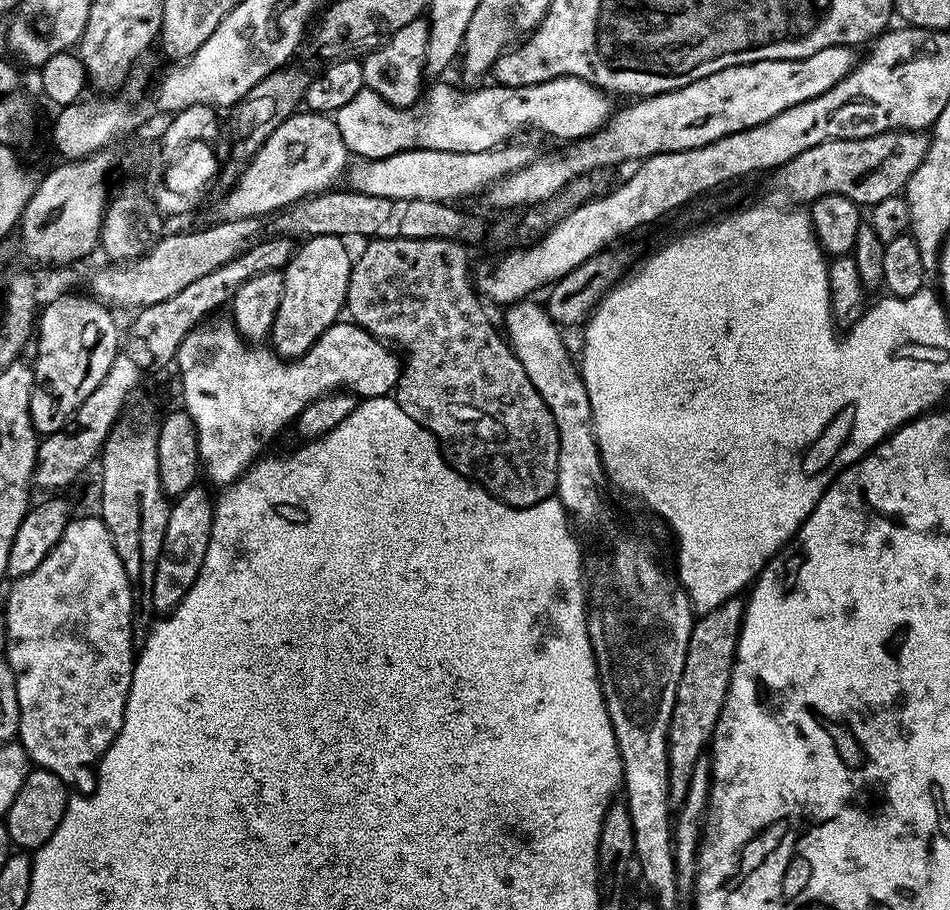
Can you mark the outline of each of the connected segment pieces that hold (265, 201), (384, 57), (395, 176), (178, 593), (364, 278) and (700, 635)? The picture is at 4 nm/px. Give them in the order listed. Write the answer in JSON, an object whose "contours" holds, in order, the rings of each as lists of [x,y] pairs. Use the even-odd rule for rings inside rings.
{"contours":[[[[309,110],[297,111],[284,119],[256,151],[255,158],[215,206],[213,217],[217,221],[232,221],[277,213],[299,200],[331,189],[349,162],[348,147],[333,117]]],[[[421,18],[415,24],[402,26],[380,48],[367,53],[362,60],[362,84],[374,94],[378,94],[395,108],[413,107],[422,96],[425,87],[426,48],[428,46],[428,22]]],[[[509,142],[498,148],[482,150],[478,154],[462,154],[446,150],[407,148],[381,160],[360,160],[347,169],[347,187],[353,192],[388,199],[428,199],[460,202],[463,196],[483,193],[495,180],[522,170],[535,160],[537,149],[527,148],[520,142]]],[[[195,486],[170,504],[170,518],[166,522],[166,534],[162,538],[162,554],[158,554],[158,570],[154,570],[152,610],[156,614],[170,614],[186,598],[190,586],[206,562],[206,546],[210,546],[210,530],[214,511],[213,497],[208,497],[207,487]],[[205,488],[205,489],[204,489]]],[[[418,238],[417,240],[403,239],[369,239],[364,244],[365,248],[361,250],[360,257],[352,260],[352,273],[348,279],[348,302],[346,312],[350,315],[351,323],[357,324],[359,328],[365,328],[371,336],[377,340],[383,340],[389,345],[395,346],[397,349],[405,348],[408,351],[408,357],[405,355],[402,360],[400,369],[400,383],[394,389],[394,399],[398,402],[398,406],[402,406],[402,410],[406,410],[406,414],[410,414],[410,418],[414,418],[414,422],[418,422],[430,433],[440,444],[440,451],[444,457],[448,459],[448,465],[452,467],[458,474],[462,474],[467,480],[472,480],[476,484],[480,484],[494,498],[498,498],[504,504],[510,505],[512,508],[533,508],[538,502],[555,497],[557,495],[556,487],[558,486],[558,446],[560,445],[560,431],[554,422],[554,414],[550,414],[550,406],[546,406],[546,402],[542,402],[542,394],[538,394],[538,390],[534,390],[534,382],[530,382],[530,378],[526,374],[526,370],[522,370],[522,362],[518,362],[518,358],[512,352],[511,347],[503,335],[492,325],[490,317],[484,313],[485,305],[482,303],[481,297],[478,295],[477,289],[474,287],[474,280],[468,277],[468,252],[463,243],[459,240],[447,240],[446,238]]],[[[743,599],[727,600],[722,606],[703,613],[692,625],[686,662],[676,683],[676,701],[668,727],[668,800],[673,806],[683,804],[690,790],[690,778],[694,778],[694,766],[705,755],[726,702],[736,643],[744,621],[744,606]]]]}

